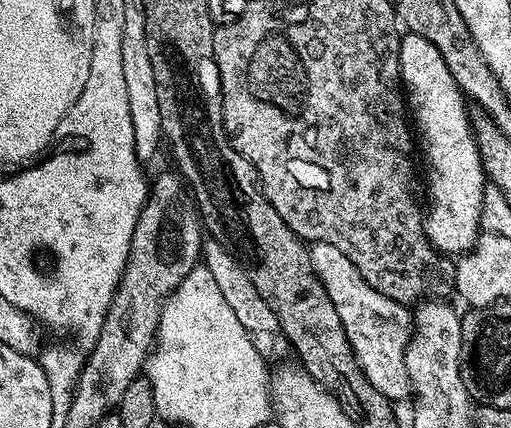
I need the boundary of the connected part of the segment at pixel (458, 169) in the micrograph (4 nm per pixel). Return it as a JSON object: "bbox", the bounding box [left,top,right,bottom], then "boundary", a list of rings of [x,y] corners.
{"bbox":[398,34,486,257],"boundary":[[[405,34],[400,41],[398,65],[402,90],[406,96],[406,107],[414,124],[415,134],[418,136],[418,147],[419,150],[420,147],[424,150],[424,159],[428,162],[428,195],[432,198],[432,204],[429,207],[427,204],[424,228],[428,240],[436,246],[437,251],[448,257],[459,257],[464,252],[472,250],[476,238],[482,234],[480,216],[484,212],[486,188],[484,166],[472,132],[470,107],[464,92],[454,81],[450,69],[446,69],[446,61],[442,61],[442,53],[438,53],[438,49],[434,49],[434,45],[426,41],[426,37]]]}

